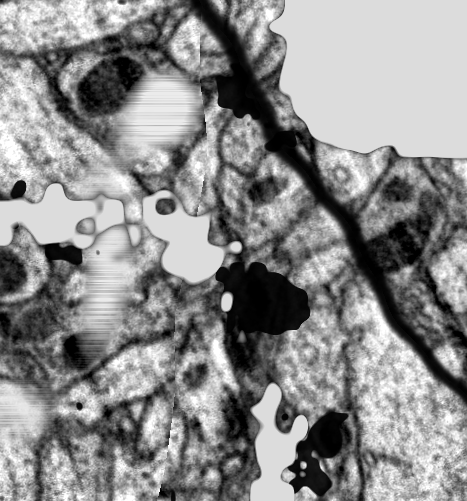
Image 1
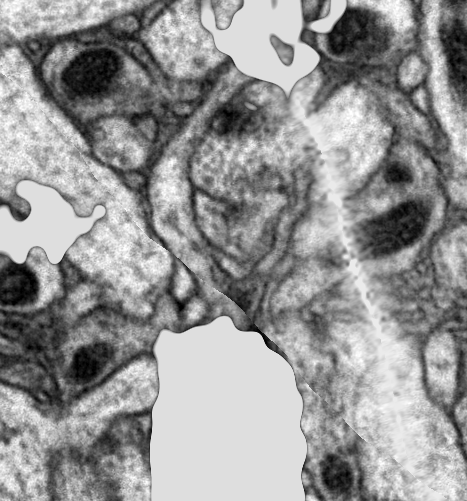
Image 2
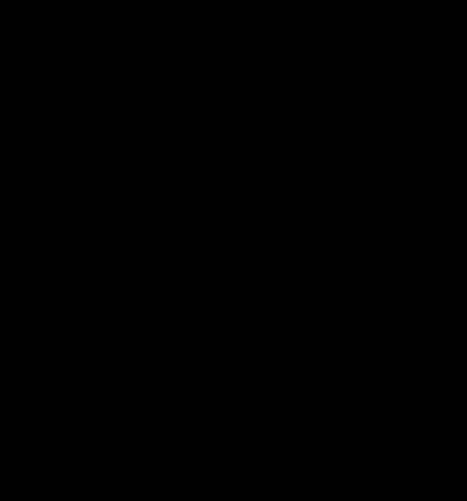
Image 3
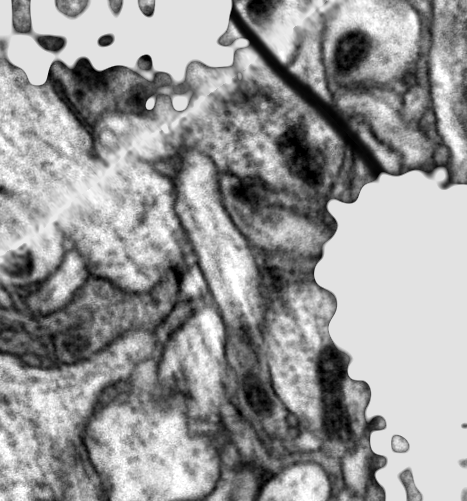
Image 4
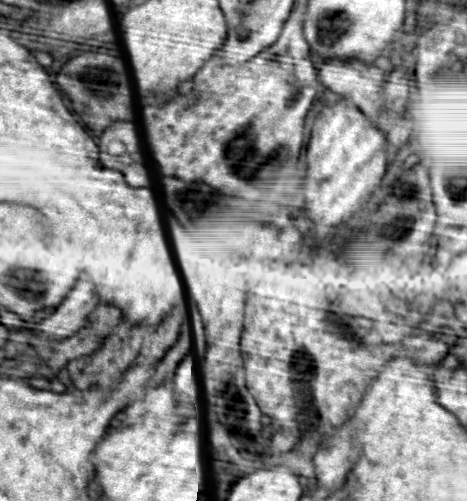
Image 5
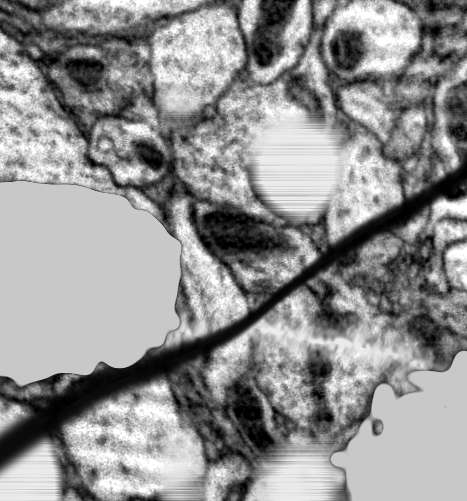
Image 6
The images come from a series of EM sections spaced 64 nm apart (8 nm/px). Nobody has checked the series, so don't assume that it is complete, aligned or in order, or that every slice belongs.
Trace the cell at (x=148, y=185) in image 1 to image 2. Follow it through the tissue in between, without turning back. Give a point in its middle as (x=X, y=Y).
(x=135, y=180)

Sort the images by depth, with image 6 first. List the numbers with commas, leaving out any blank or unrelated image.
6, 5, 4, 2, 1

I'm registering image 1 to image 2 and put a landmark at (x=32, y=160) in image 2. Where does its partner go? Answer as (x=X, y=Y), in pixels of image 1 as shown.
(x=23, y=148)

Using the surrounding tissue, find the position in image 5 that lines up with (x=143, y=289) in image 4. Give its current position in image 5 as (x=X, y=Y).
(x=149, y=317)

